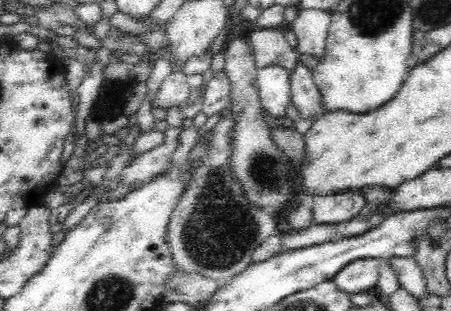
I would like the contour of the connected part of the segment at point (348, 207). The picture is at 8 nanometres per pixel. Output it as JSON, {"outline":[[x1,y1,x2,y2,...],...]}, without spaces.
{"outline":[[347,193,331,196,316,196,312,207,312,224,337,226,356,218,368,205,362,195]]}

